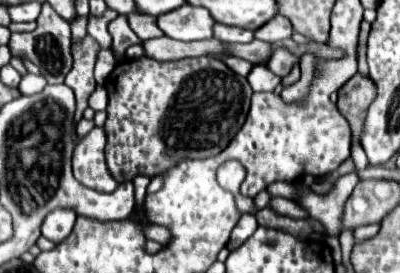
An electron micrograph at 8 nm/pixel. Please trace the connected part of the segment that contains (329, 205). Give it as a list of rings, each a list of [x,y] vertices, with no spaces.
[[[356,172],[339,178],[328,194],[316,194],[310,188],[294,182],[300,190],[298,202],[310,212],[310,218],[318,220],[324,226],[324,236],[340,236],[340,220],[344,212],[346,198],[352,194],[354,186],[358,184]]]

